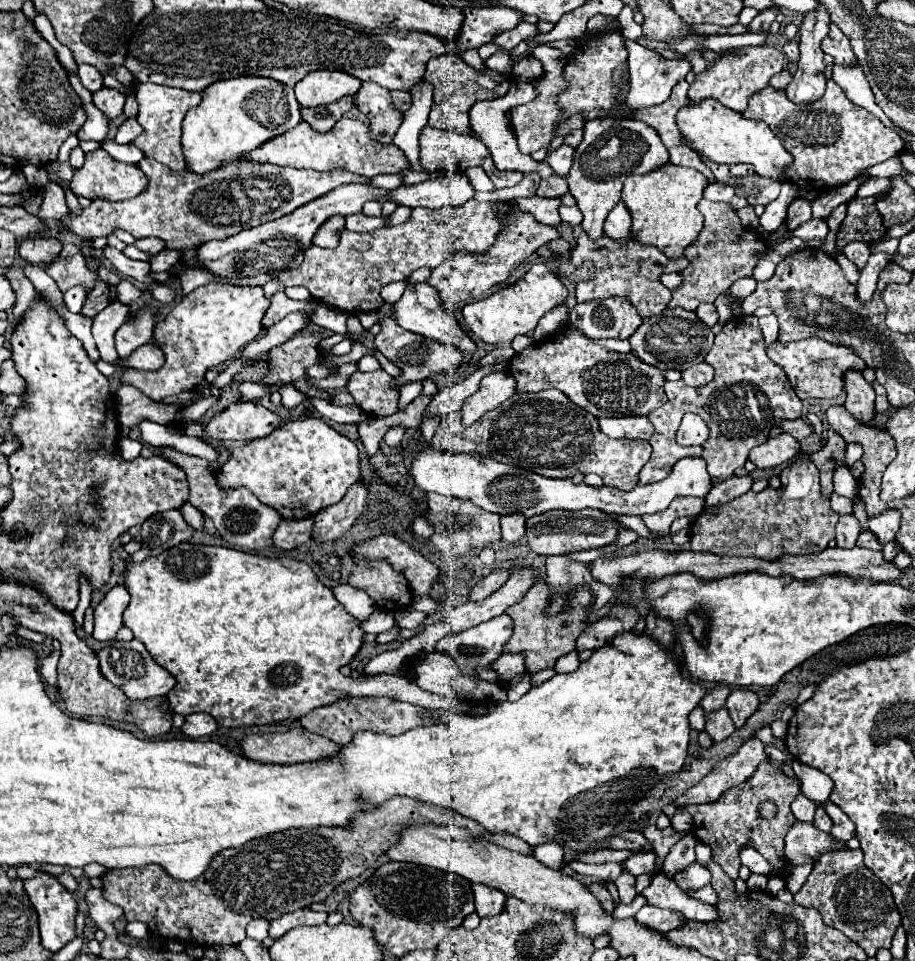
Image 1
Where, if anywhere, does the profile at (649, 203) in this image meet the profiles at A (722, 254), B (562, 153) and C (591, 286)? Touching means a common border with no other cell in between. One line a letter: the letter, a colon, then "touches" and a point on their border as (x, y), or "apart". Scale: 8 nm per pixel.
A: touches (700, 230)
B: apart
C: touches (659, 248)

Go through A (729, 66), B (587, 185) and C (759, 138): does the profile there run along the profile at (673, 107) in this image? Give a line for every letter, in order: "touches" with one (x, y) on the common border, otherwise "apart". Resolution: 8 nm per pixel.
A: touches (688, 94)
B: touches (653, 129)
C: touches (678, 126)

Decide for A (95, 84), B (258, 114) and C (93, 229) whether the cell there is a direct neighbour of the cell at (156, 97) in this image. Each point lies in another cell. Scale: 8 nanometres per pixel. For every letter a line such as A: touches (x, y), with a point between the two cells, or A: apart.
A: apart
B: touches (181, 132)
C: touches (164, 164)

